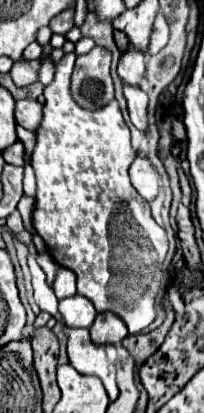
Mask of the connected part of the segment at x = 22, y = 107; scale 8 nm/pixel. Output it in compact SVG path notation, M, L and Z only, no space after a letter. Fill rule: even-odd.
M16 100L16 122L26 130L36 130L42 122L42 104L34 100Z

